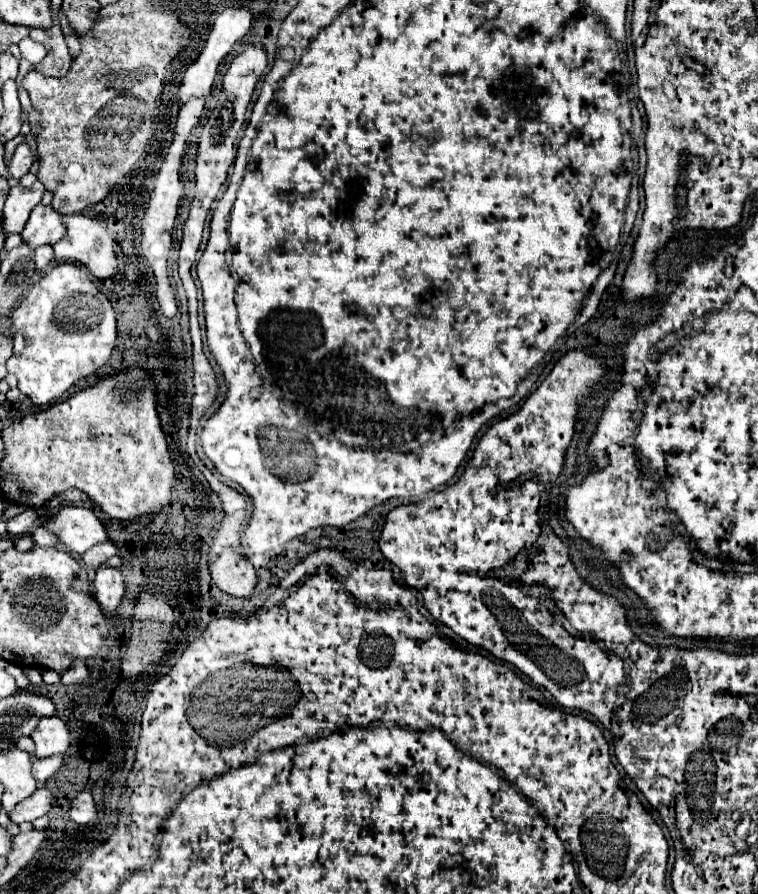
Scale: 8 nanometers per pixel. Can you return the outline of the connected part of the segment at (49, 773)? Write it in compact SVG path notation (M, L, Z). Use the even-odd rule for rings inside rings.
M53 755L44 759L35 759L32 762L32 776L38 784L46 784L64 763L63 756Z

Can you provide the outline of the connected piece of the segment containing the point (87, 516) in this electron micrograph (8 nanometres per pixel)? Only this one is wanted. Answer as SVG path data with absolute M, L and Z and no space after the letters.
M66 506L46 522L46 528L54 532L68 552L84 554L96 544L104 544L108 538L106 526L90 508Z

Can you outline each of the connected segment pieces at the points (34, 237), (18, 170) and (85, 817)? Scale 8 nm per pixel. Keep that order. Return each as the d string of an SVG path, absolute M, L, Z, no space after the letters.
M38 204L22 230L24 242L28 242L32 248L38 248L42 244L56 244L62 236L64 236L62 214L56 212L50 204L48 206Z
M26 142L18 144L16 150L14 150L14 156L12 156L10 162L8 162L8 172L10 172L10 176L12 176L12 178L24 176L28 170L30 170L32 162L34 162L34 154L32 154L30 148L26 146Z
M80 792L70 804L70 818L80 826L92 826L98 818L98 808L90 792Z

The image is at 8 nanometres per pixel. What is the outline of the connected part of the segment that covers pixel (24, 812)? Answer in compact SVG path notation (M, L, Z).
M38 788L28 800L20 802L14 812L10 812L12 822L32 822L42 814L48 814L54 808L54 796L48 788Z

